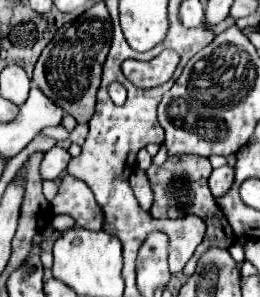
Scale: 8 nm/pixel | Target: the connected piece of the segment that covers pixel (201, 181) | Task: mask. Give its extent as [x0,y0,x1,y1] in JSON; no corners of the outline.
[149,156,231,276]

